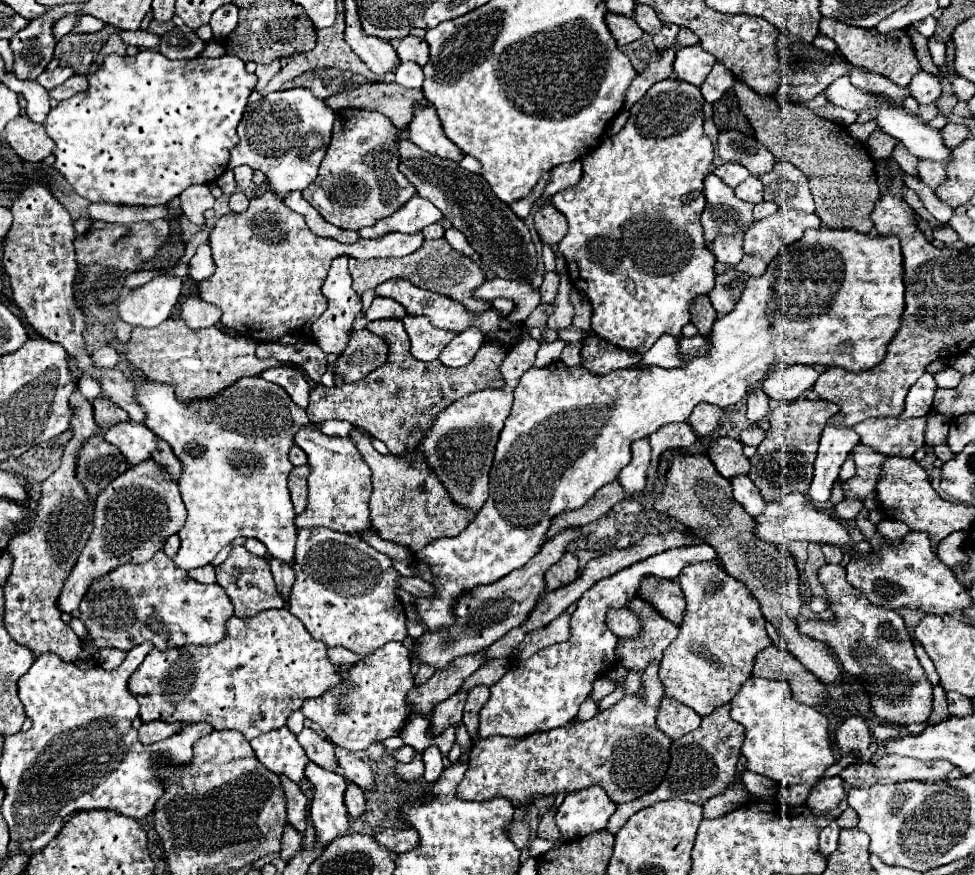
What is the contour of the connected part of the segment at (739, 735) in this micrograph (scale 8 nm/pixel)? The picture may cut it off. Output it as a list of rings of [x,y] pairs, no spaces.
[[[730,704],[716,708],[710,716],[702,718],[700,728],[696,728],[694,732],[688,732],[682,738],[672,742],[672,752],[670,752],[672,762],[668,766],[666,778],[662,780],[660,788],[656,788],[648,796],[642,796],[640,800],[632,800],[628,804],[618,804],[614,816],[606,824],[606,832],[616,834],[636,810],[652,806],[660,800],[680,798],[680,800],[704,806],[710,798],[724,794],[724,790],[736,780],[736,764],[740,758],[742,742],[744,742],[744,726],[730,718]]]

